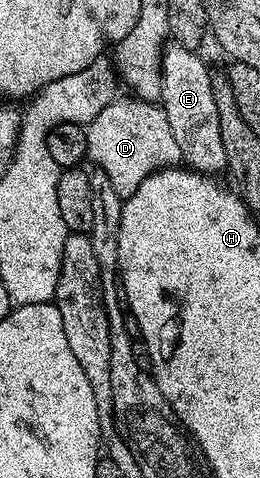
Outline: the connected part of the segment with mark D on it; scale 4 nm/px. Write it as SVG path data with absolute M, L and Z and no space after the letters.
M116 96L85 126L87 158L95 161L94 165L109 176L109 184L113 184L117 196L124 199L133 196L133 192L137 192L141 186L141 180L156 170L175 168L183 162L181 148L169 128L162 105L159 102L146 102L144 98L126 97Z

